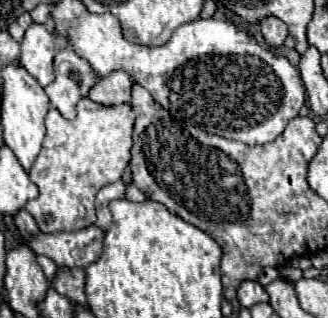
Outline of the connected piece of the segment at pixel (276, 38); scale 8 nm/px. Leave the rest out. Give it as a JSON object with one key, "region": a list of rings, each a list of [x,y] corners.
{"region":[[[265,17],[265,19],[261,19],[261,33],[269,45],[279,47],[279,45],[283,45],[283,41],[287,37],[287,27],[277,17]]]}

